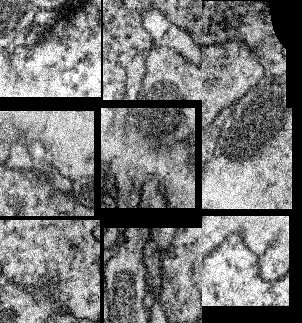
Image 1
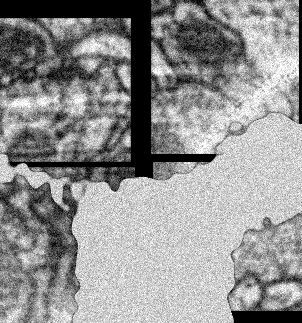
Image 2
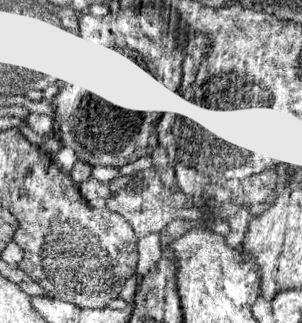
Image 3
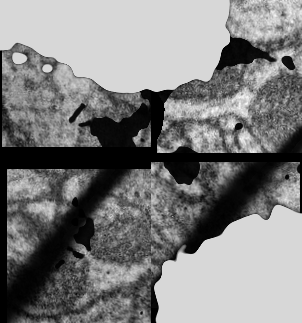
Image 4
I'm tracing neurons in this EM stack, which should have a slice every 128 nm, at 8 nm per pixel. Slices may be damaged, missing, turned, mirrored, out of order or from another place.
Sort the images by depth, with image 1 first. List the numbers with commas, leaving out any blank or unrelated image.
1, 2, 3, 4

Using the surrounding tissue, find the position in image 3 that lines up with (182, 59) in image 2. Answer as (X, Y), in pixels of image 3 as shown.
(253, 0)

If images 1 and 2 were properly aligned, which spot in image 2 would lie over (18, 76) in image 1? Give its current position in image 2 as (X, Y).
(7, 107)

